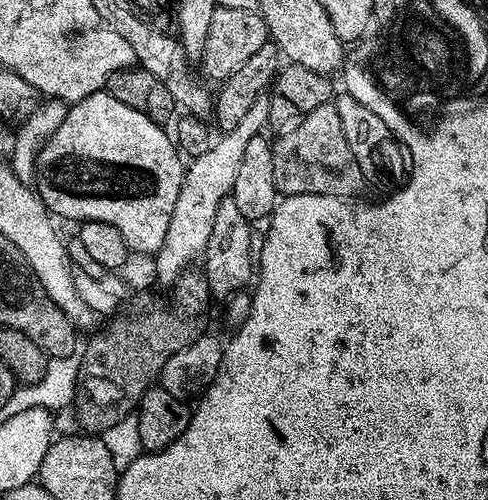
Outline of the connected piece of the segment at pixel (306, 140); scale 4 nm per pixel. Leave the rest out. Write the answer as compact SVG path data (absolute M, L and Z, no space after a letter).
M334 104L313 108L293 132L279 134L276 139L273 142L273 180L280 195L320 194L351 200L359 189L364 189L361 164L357 164L357 156L349 149L349 140L345 140Z

